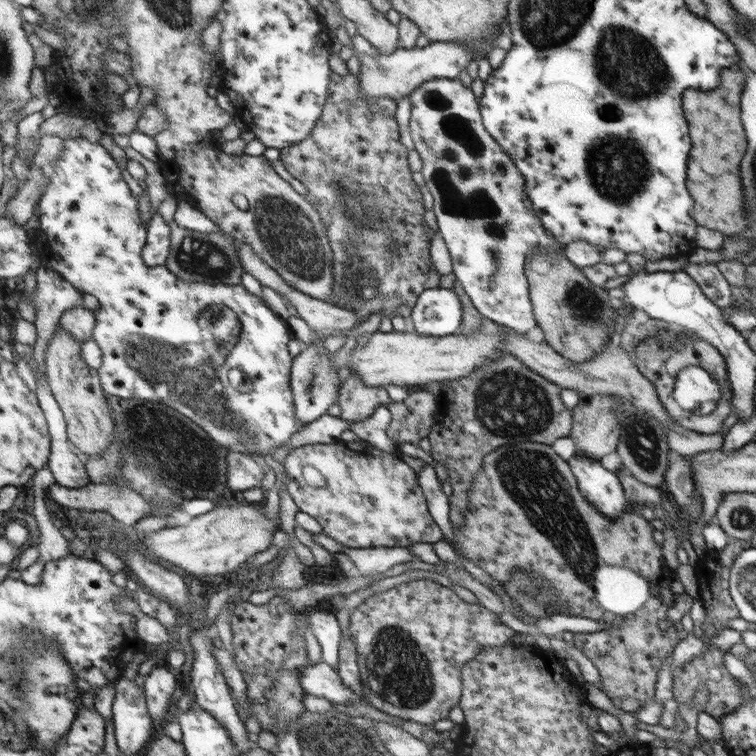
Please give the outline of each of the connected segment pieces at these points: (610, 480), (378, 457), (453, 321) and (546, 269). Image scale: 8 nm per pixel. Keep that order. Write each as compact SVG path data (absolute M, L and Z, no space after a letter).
M574 454L569 460L577 486L586 500L600 514L616 520L626 510L626 496L620 486L620 480L614 476L614 471L608 472L600 466L600 461Z
M346 441L345 444L314 443L293 448L282 463L288 477L288 492L299 510L315 518L326 536L346 547L404 548L416 542L431 545L443 538L438 524L428 510L428 502L425 502L416 472L398 456L366 446L366 442Z
M452 288L422 291L412 309L409 330L424 336L452 335L462 324L462 302Z
M530 254L525 263L526 276L529 279L529 294L532 296L534 305L534 316L537 317L538 324L542 326L546 334L546 342L564 358L572 362L588 362L594 359L598 352L602 352L604 344L609 342L614 328L618 326L616 316L622 312L616 301L608 295L608 290L604 286L598 286L586 277L586 275L565 255L562 254Z

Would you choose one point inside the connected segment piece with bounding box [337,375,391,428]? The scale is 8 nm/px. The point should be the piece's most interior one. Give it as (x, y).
(358, 402)

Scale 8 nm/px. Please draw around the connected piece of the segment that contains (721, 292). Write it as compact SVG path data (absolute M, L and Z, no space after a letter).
M690 263L685 271L696 281L702 292L721 308L732 306L734 297L730 283L714 263Z

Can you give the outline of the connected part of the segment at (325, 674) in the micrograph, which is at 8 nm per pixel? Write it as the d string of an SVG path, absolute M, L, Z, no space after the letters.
M323 660L302 669L301 681L305 694L313 694L342 705L362 703L362 698L341 680L341 676Z

